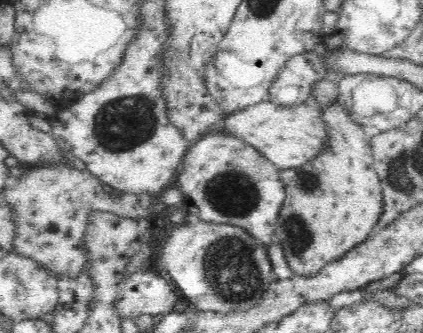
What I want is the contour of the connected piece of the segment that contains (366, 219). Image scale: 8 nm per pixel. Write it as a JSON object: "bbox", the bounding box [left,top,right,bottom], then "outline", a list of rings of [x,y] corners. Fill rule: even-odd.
{"bbox":[275,101,384,276],"outline":[[[339,101],[321,108],[328,135],[325,147],[315,159],[311,159],[311,163],[305,163],[301,169],[280,170],[279,173],[286,198],[275,225],[276,238],[280,241],[293,273],[305,276],[318,274],[331,261],[343,258],[347,251],[367,240],[373,227],[379,222],[384,206],[380,177],[377,177],[378,173],[373,169],[371,138],[350,118]]]}

